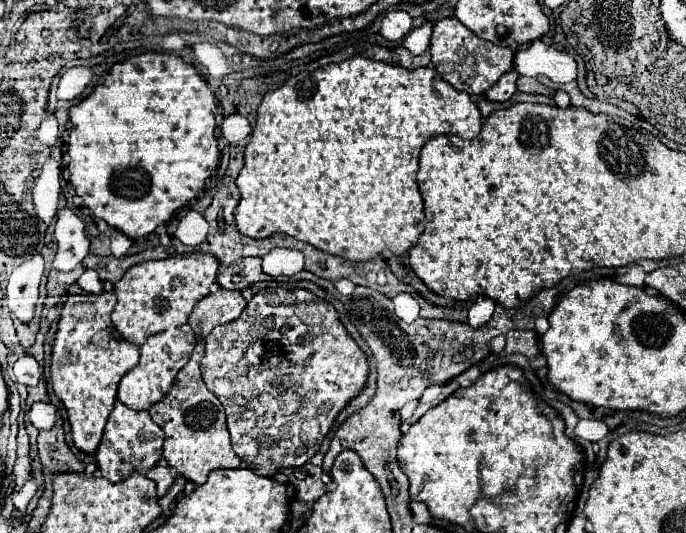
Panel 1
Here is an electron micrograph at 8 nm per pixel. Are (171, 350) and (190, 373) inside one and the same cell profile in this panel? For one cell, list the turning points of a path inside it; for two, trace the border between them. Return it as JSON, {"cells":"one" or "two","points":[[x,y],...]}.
{"cells":"two","points":[[148,410],[155,402],[164,399],[165,394],[173,385],[179,370],[189,362],[189,358],[195,349],[195,344],[199,340]]}

